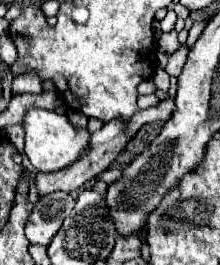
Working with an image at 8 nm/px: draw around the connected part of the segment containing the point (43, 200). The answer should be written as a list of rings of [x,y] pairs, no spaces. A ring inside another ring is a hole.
[[[54,192],[48,196],[40,196],[24,226],[24,234],[30,240],[30,244],[48,246],[54,234],[60,230],[62,220],[70,216],[72,210],[74,210],[74,198],[68,192]]]

